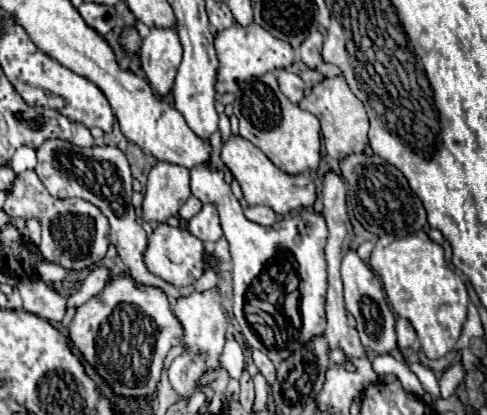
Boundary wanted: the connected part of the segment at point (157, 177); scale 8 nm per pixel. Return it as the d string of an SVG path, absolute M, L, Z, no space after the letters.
M158 162L148 174L142 218L150 224L160 224L160 220L176 216L180 206L188 198L190 198L188 168L178 164Z

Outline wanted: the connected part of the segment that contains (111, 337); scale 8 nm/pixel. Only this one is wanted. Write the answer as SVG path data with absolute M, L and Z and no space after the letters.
M130 274L112 276L106 288L76 308L70 342L120 396L152 396L168 350L182 340L182 326L170 310L166 294L140 286Z

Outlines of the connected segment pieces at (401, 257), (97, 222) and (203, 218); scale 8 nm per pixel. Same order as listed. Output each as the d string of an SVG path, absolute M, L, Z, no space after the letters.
M423 230L408 236L381 236L370 256L370 268L380 276L394 314L410 320L422 352L430 360L438 360L454 350L460 330L466 322L468 292L464 282L448 268L444 248L428 238Z
M26 170L16 176L6 204L4 212L10 218L32 218L38 216L42 222L42 254L48 262L62 264L70 270L82 270L98 264L110 244L110 224L108 218L96 208L94 204L82 200L82 198L66 198L56 200L50 196L50 192L44 188L40 178L34 174L34 170Z
M206 204L194 218L190 218L186 228L196 238L200 238L208 244L214 244L222 236L222 228L220 228L220 222L218 222L218 212L212 204Z

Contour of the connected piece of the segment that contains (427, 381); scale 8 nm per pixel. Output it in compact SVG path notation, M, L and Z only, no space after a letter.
M421 363L407 364L411 371L420 380L424 390L433 395L433 398L438 398L440 396L440 387L435 374L430 369L424 367Z

